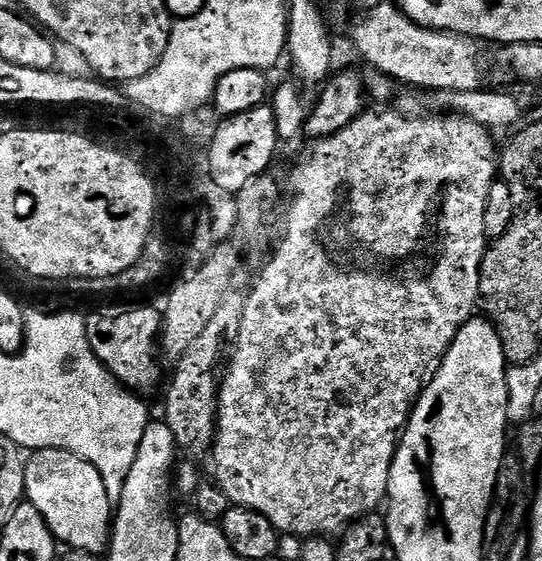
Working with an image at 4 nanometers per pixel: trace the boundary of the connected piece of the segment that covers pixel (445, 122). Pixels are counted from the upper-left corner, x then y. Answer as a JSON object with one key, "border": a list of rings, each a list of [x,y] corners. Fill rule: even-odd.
{"border":[[[383,106],[380,112],[364,111],[345,130],[333,134],[324,140],[314,141],[310,145],[311,149],[307,152],[307,157],[299,164],[299,169],[295,172],[295,197],[291,200],[291,209],[287,212],[287,221],[283,224],[283,237],[279,240],[279,245],[275,248],[275,253],[271,256],[271,261],[263,268],[263,273],[259,276],[259,281],[255,284],[255,289],[248,294],[247,300],[243,304],[243,317],[241,318],[241,334],[235,347],[235,352],[231,356],[231,365],[227,367],[227,374],[219,386],[219,423],[215,430],[215,447],[209,453],[209,460],[215,463],[214,483],[219,485],[219,489],[231,499],[232,505],[236,508],[248,508],[273,522],[273,526],[284,536],[302,536],[304,538],[335,538],[344,530],[351,527],[356,520],[363,519],[364,516],[374,513],[375,508],[384,503],[387,499],[387,487],[389,486],[389,474],[391,473],[391,463],[395,457],[395,452],[399,448],[399,442],[403,435],[404,428],[407,427],[407,419],[411,417],[411,410],[415,406],[416,400],[427,386],[427,381],[435,374],[435,369],[439,367],[443,356],[449,350],[453,338],[465,326],[465,322],[476,315],[477,305],[480,303],[479,279],[481,278],[481,262],[489,247],[489,241],[485,234],[485,206],[489,206],[489,194],[497,179],[497,148],[495,152],[495,140],[492,129],[470,120],[468,116],[458,114],[434,114],[435,116],[406,116],[403,112],[398,112],[395,108]]]}

